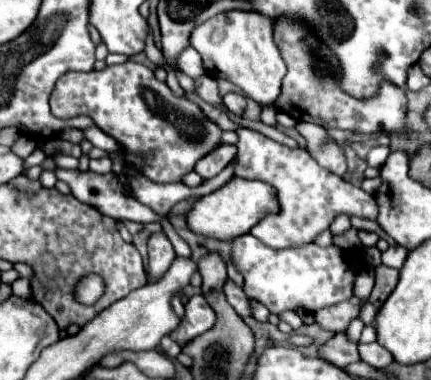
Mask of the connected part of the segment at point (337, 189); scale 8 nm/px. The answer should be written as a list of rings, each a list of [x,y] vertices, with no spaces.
[[[239,128],[239,142],[237,142],[237,156],[233,166],[235,178],[245,180],[261,180],[275,188],[275,196],[279,202],[277,214],[269,214],[263,218],[251,234],[259,238],[263,244],[271,248],[287,248],[287,246],[305,246],[307,242],[315,242],[315,238],[327,230],[335,216],[359,216],[367,220],[377,218],[377,204],[371,194],[363,192],[359,186],[331,174],[329,170],[321,168],[307,150],[301,148],[287,148],[261,132]]]

